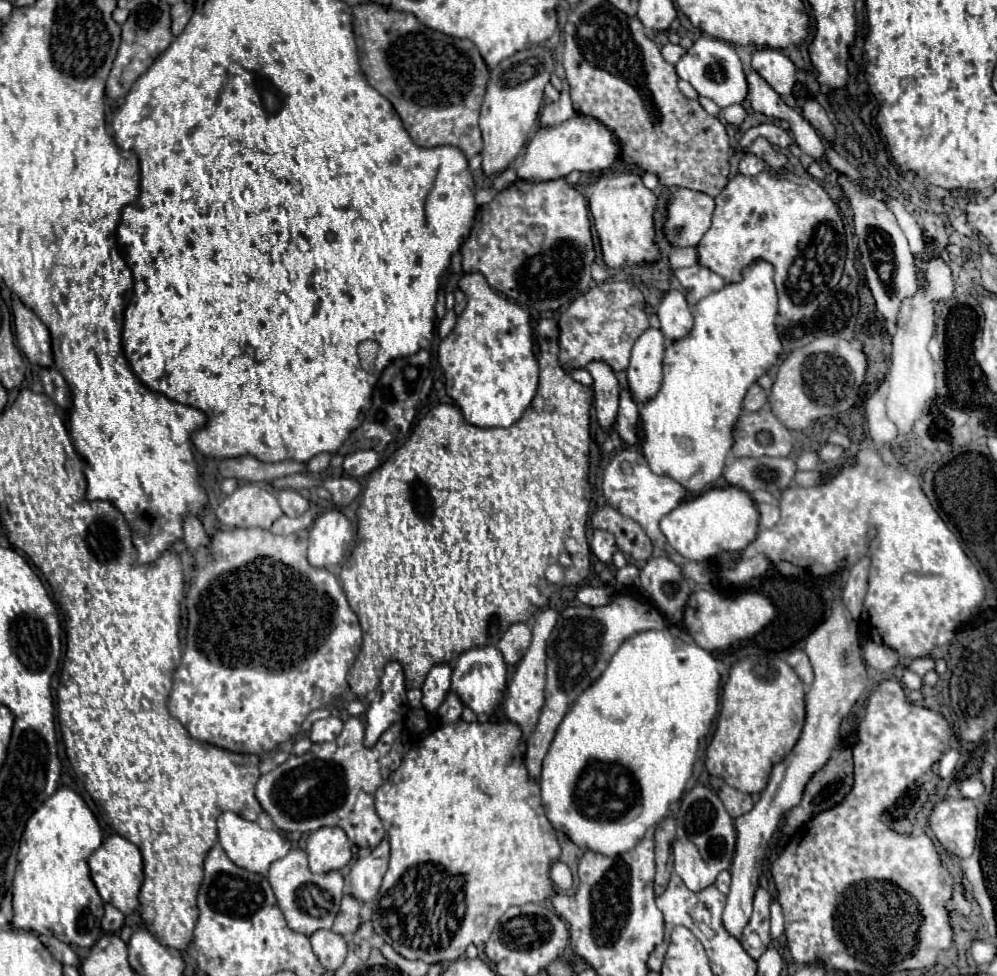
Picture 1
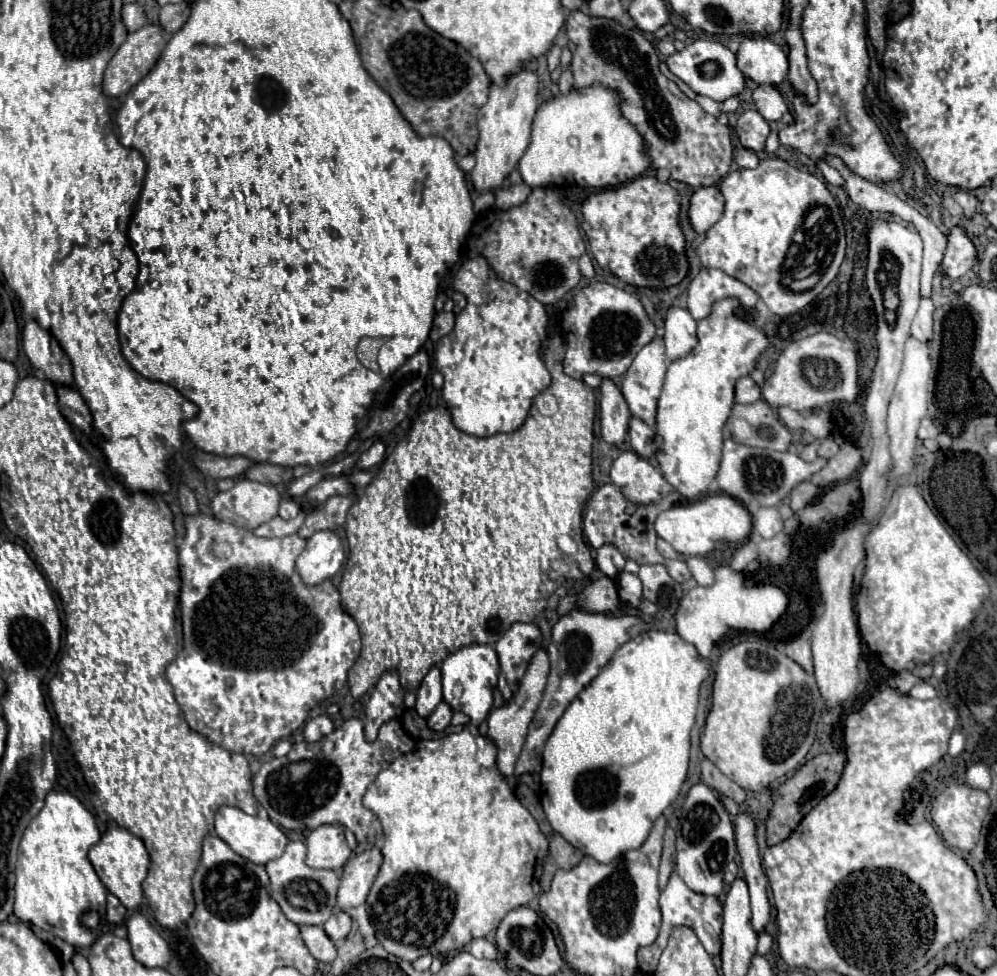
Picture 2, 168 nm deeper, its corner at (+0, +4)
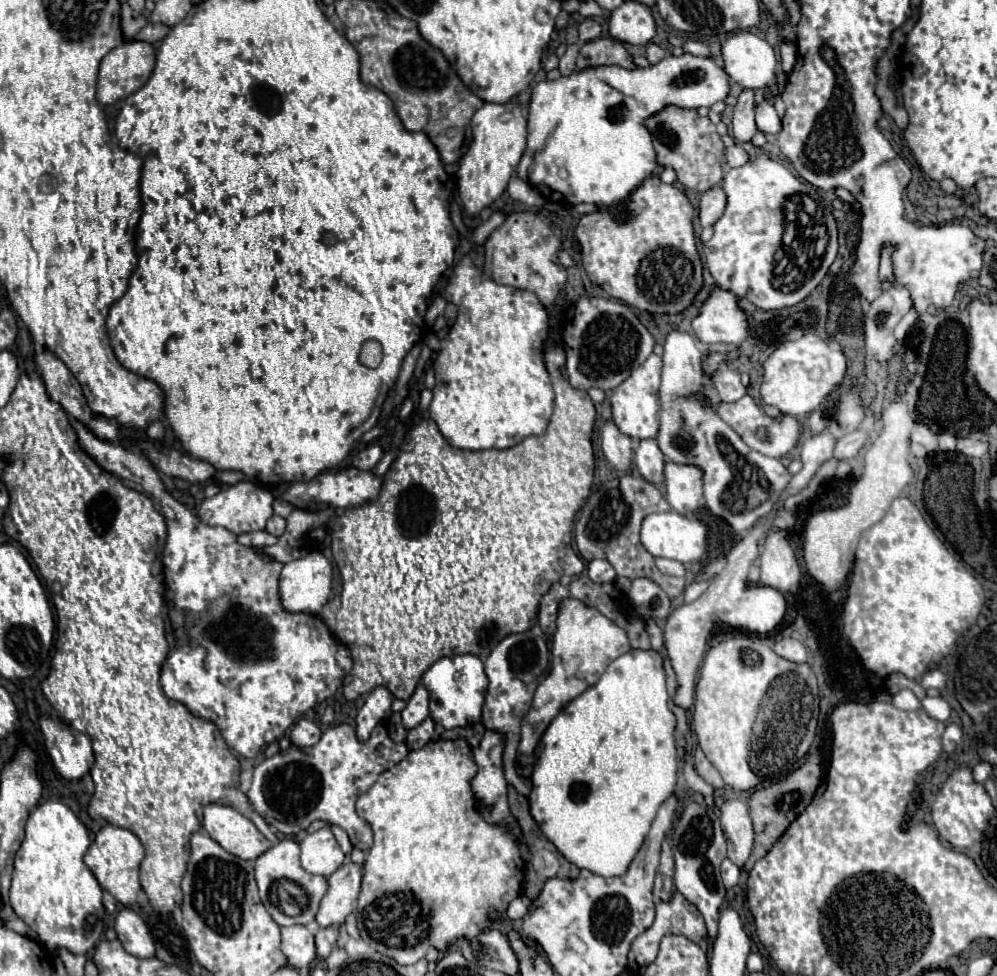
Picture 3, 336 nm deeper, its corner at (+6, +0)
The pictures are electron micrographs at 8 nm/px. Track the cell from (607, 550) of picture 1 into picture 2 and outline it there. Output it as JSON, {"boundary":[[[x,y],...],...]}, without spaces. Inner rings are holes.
{"boundary":[[[607,544],[607,546],[601,546],[597,550],[597,556],[595,556],[595,562],[597,562],[597,568],[609,576],[609,578],[615,578],[623,572],[623,566],[625,566],[625,558],[619,554],[619,550],[615,550],[615,546]]]}

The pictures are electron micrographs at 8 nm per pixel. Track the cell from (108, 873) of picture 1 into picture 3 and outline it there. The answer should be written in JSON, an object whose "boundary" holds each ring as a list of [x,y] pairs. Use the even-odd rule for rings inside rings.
{"boundary":[[[107,824],[105,828],[101,828],[97,832],[93,844],[89,846],[89,850],[85,854],[85,864],[91,868],[91,872],[95,874],[97,882],[103,890],[111,892],[119,904],[131,906],[137,900],[137,894],[141,890],[141,886],[139,886],[139,866],[141,866],[143,856],[145,856],[143,844],[139,842],[139,838],[133,832]]]}

